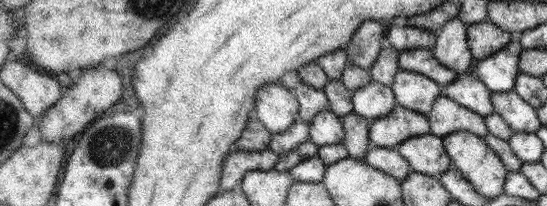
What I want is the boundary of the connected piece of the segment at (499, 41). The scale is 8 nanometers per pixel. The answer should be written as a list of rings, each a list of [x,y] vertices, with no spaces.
[[[488,20],[467,25],[466,34],[471,55],[478,61],[500,50],[513,39],[508,32]]]

